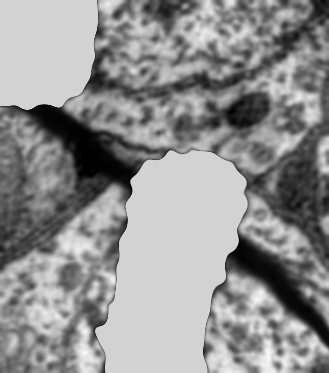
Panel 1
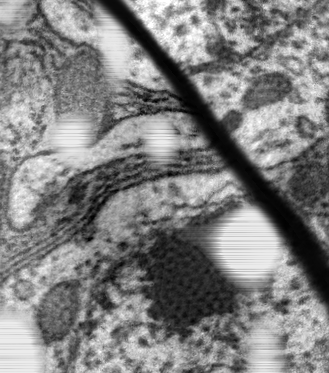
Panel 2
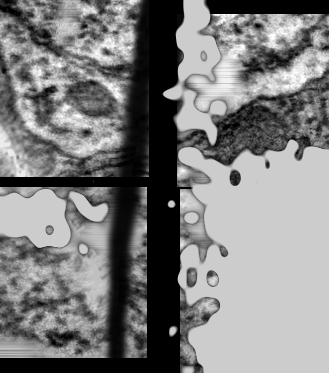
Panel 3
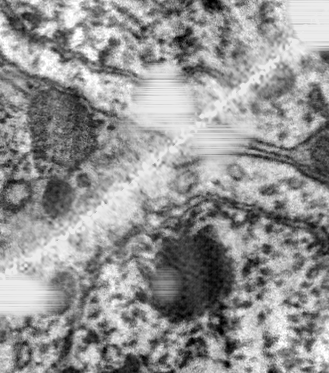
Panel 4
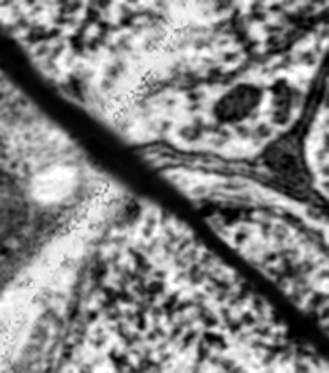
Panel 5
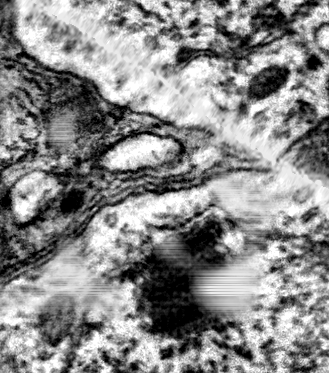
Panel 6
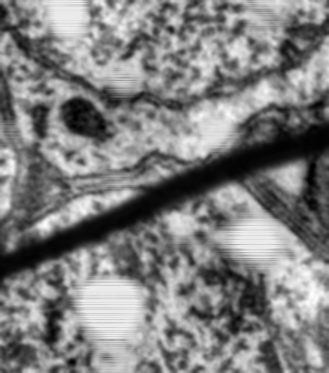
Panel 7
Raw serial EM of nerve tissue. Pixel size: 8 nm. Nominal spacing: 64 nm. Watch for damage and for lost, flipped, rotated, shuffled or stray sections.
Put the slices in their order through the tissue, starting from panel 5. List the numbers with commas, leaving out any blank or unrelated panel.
5, 7, 3, 1, 4, 6, 2

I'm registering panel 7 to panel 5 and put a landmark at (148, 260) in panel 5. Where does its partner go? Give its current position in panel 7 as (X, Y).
(196, 265)

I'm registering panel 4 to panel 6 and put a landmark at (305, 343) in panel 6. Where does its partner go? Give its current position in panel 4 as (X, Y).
(306, 331)

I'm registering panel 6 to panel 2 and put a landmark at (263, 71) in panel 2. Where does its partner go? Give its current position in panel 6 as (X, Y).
(272, 54)

